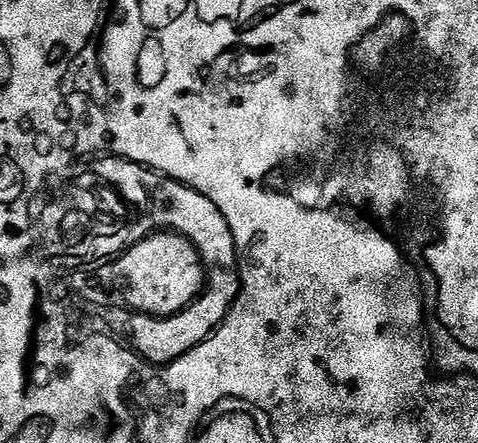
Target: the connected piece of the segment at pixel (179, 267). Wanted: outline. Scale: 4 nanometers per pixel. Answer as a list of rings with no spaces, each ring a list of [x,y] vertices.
[[[154,236],[146,238],[146,244],[136,242],[134,252],[124,254],[122,264],[114,268],[114,284],[118,284],[118,292],[134,304],[134,308],[150,308],[150,312],[174,312],[174,308],[188,306],[190,296],[198,292],[198,259],[196,252],[190,252],[190,244],[182,244],[182,240],[174,240],[174,236]]]

